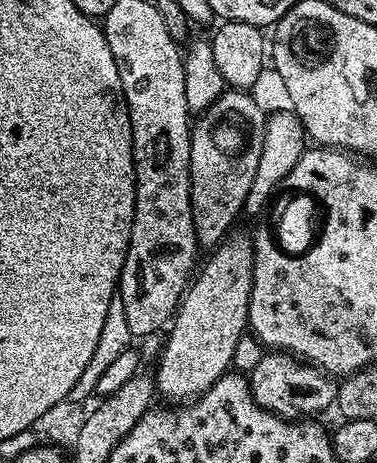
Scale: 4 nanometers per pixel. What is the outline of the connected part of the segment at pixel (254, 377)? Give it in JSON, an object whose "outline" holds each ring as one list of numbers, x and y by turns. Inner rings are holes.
{"outline":[[279,350,265,351,262,362,258,362,250,374,250,387,252,397,260,406,275,416,283,416,285,420,316,418,319,412,337,403,338,384,329,373]]}

